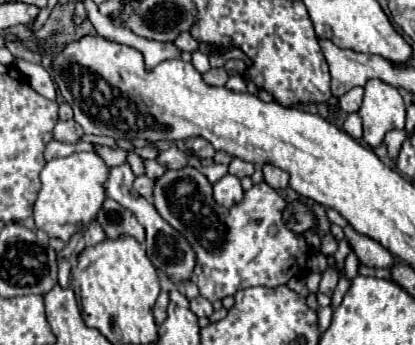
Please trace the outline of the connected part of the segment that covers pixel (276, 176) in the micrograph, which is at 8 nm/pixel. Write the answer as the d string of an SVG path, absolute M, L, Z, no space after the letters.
M262 165L262 173L264 173L264 181L274 187L274 189L284 189L288 187L288 173L276 165Z

